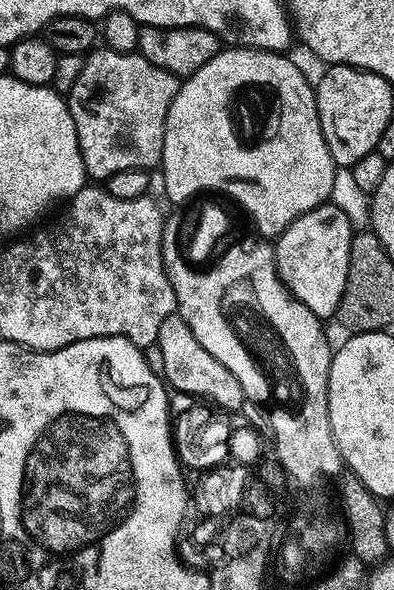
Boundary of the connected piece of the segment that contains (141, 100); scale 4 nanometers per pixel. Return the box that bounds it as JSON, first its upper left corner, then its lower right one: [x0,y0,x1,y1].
[65,47,180,182]

